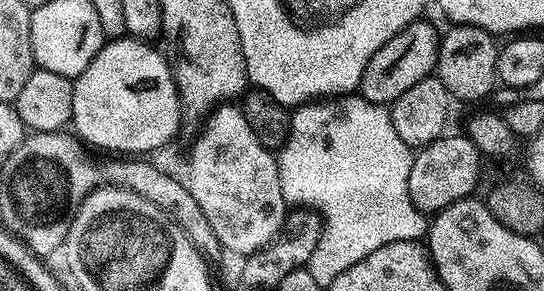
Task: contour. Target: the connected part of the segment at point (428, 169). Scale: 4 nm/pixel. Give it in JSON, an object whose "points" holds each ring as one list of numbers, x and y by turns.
{"points":[[445,135,423,146,413,156,408,180,408,194,418,212,435,215,450,203,471,197,477,191,476,180,480,177,482,154,466,135]]}

